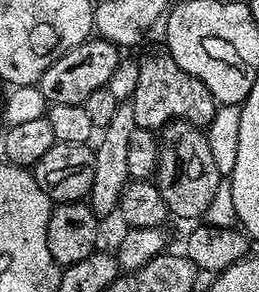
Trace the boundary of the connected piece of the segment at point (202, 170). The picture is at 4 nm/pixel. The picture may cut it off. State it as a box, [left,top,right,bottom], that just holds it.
[155,121,223,220]

